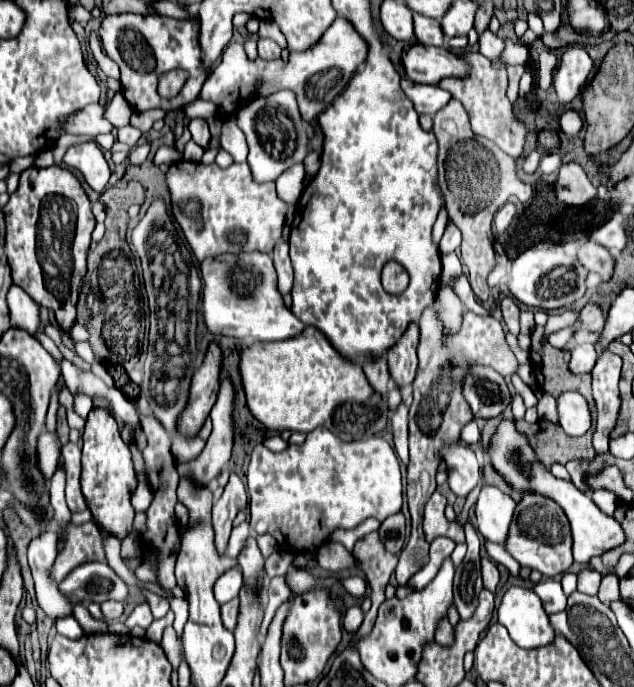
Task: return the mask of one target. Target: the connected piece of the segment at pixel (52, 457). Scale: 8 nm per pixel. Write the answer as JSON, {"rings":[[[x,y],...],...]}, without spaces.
{"rings":[[[44,431],[38,437],[38,471],[50,481],[60,459],[60,441],[56,433]]]}

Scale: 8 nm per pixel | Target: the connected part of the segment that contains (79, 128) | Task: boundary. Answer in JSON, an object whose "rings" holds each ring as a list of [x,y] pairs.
{"rings":[[[102,103],[86,105],[82,111],[70,115],[66,119],[66,133],[76,133],[76,135],[98,135],[98,133],[110,133],[114,125],[104,117],[106,107]]]}

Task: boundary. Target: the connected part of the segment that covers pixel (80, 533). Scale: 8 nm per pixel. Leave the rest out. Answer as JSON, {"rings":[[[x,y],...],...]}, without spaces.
{"rings":[[[84,523],[80,527],[68,529],[68,541],[64,551],[56,557],[52,577],[60,583],[74,568],[86,561],[106,561],[104,543],[100,531],[94,523]]]}

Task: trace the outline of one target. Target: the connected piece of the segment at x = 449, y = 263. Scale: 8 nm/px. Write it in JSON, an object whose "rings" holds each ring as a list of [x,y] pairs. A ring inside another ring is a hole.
{"rings":[[[450,253],[450,255],[442,255],[442,277],[444,279],[450,279],[454,275],[460,275],[462,273],[462,265],[460,265],[460,259],[456,253]]]}

